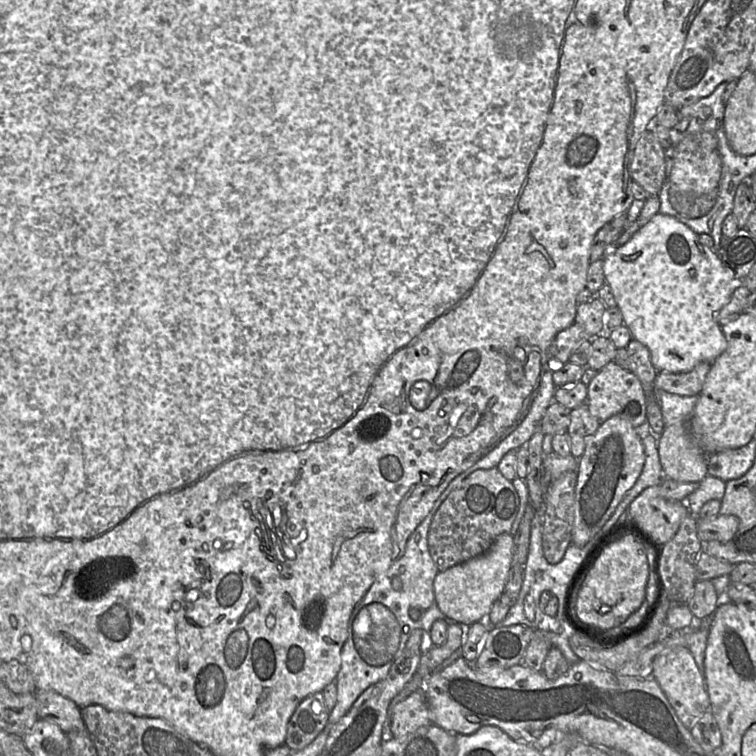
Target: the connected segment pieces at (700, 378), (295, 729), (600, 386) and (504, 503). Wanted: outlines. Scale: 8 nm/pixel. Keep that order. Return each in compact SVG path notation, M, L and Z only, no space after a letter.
M704 361L697 364L691 371L682 373L658 372L654 386L680 396L698 396L712 363Z
M323 692L307 696L288 721L285 744L295 750L305 748L323 731L329 716Z
M614 361L600 369L587 386L586 404L591 414L601 423L615 415L621 415L638 429L646 420L646 395L637 376L618 366Z
M497 467L470 474L441 504L429 528L429 552L438 571L486 552L499 535L510 532L518 510L518 493Z

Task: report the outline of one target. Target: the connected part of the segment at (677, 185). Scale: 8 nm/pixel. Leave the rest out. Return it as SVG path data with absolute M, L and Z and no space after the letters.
M703 131L684 137L671 149L666 149L666 177L658 197L660 213L676 218L697 235L711 236L714 240L712 250L721 259L722 223L733 211L738 186L749 181L750 177L730 176L728 171L720 170L720 165L717 137L714 133Z

